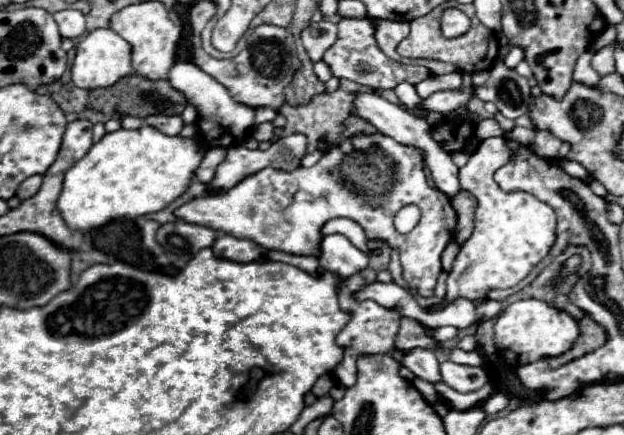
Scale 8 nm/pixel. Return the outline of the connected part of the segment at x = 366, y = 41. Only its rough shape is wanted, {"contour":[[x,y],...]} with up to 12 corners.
{"contour":[[342,18],[324,62],[372,90],[432,72],[390,60],[368,18]]}

